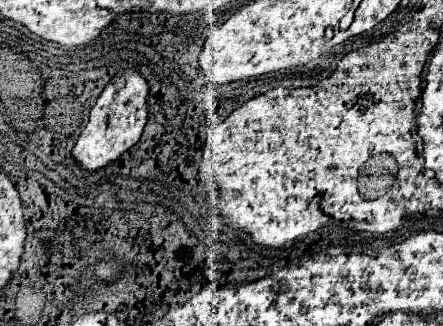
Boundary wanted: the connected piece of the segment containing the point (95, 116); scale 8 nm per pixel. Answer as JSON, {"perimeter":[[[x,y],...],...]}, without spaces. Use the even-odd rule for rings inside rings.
{"perimeter":[[[128,70],[124,80],[124,86],[118,88],[114,82],[110,82],[100,98],[96,100],[96,106],[90,112],[88,126],[80,134],[78,142],[72,148],[72,158],[76,164],[86,170],[86,172],[98,172],[112,162],[120,160],[124,152],[128,152],[142,136],[142,130],[146,126],[148,118],[148,106],[146,106],[146,96],[148,96],[148,82],[134,70]]]}

